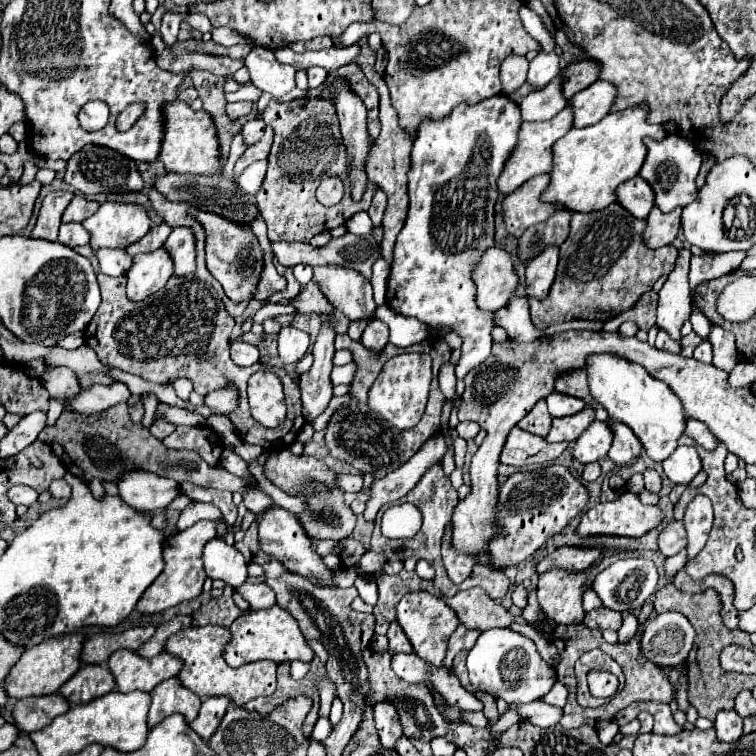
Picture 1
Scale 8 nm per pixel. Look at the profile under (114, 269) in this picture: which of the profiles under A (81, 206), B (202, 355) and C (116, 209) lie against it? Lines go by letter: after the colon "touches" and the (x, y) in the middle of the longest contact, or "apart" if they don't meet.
A: apart
B: touches (111, 275)
C: touches (110, 248)

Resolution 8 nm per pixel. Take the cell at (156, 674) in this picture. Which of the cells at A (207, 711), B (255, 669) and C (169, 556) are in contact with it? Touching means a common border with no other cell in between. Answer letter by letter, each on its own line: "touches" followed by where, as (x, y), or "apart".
A: apart
B: touches (176, 657)
C: apart

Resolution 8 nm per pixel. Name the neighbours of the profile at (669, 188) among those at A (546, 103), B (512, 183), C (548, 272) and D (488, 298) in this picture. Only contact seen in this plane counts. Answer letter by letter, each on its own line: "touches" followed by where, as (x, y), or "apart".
A: apart
B: apart
C: apart
D: apart

